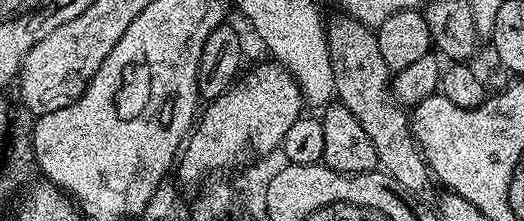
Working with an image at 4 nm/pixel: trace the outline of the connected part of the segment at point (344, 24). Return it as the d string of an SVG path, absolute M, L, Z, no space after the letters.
M338 17L332 22L330 19L327 26L327 55L333 64L333 84L338 101L349 108L357 120L361 120L365 136L373 140L382 173L397 180L408 194L423 196L433 183L433 175L423 159L415 135L411 133L408 111L392 97L389 71L375 39L376 31L354 18Z

